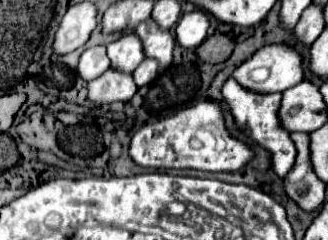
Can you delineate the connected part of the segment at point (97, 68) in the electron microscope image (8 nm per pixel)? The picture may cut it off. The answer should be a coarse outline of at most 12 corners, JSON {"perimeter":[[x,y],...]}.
{"perimeter":[[106,46],[82,52],[76,76],[90,82],[108,70]]}

